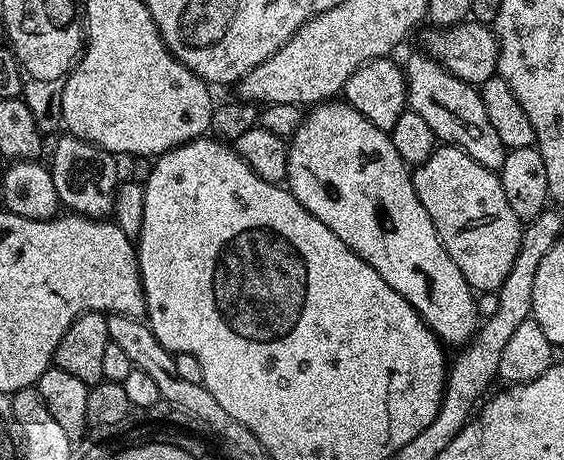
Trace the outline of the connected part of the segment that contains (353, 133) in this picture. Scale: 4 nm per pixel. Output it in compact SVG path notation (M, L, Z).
M342 99L314 106L289 139L285 185L297 203L321 219L321 223L325 223L325 227L345 243L345 247L365 259L365 263L369 263L369 267L373 267L373 271L377 271L377 275L381 275L381 279L385 279L401 299L409 302L444 346L462 347L475 336L475 330L481 324L476 305L477 293L465 275L461 275L457 263L449 259L437 235L437 227L433 227L433 219L429 219L429 211L421 207L421 199L417 199L417 191L413 191L411 174L412 170L403 162L401 155L397 155L390 132L373 127L361 111Z

